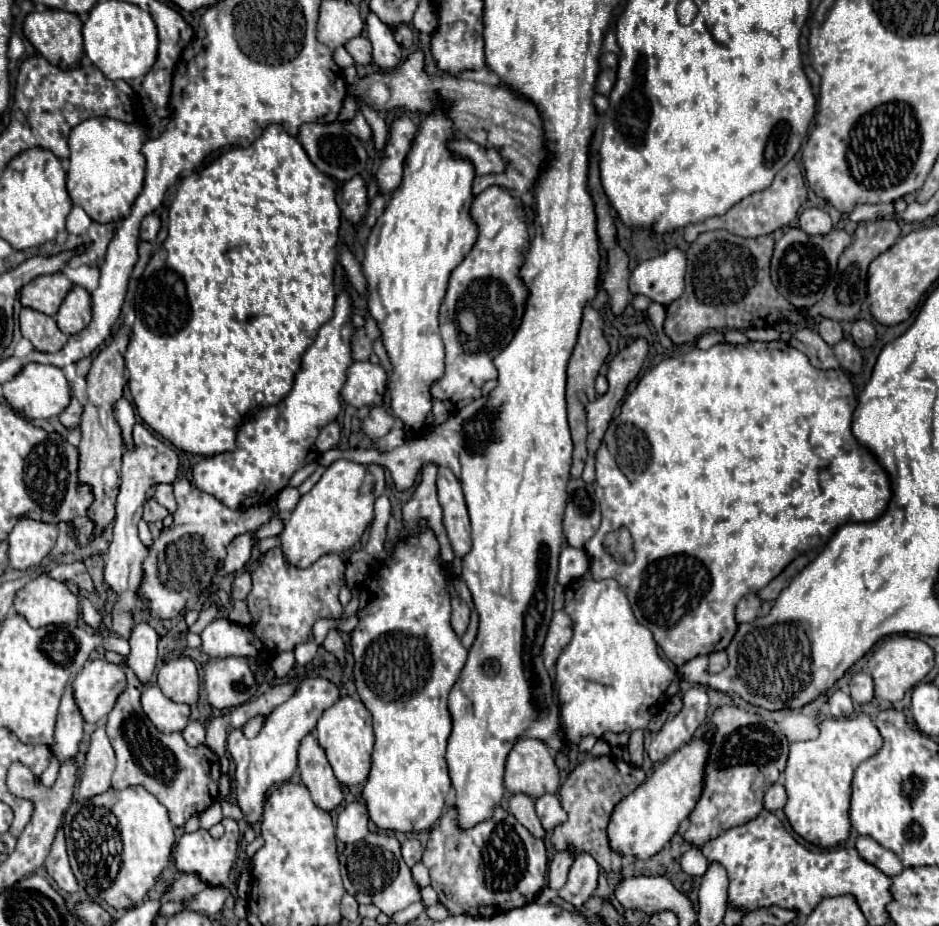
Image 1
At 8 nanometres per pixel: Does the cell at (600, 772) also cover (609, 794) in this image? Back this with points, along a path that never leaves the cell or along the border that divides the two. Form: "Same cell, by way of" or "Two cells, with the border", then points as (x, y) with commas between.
Same cell, by way of (606, 783)

